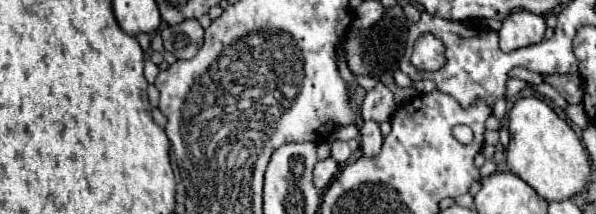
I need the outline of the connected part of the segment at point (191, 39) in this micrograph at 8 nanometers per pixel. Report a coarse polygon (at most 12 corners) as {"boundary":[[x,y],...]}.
{"boundary":[[198,19],[164,25],[162,39],[176,59],[192,59],[204,41]]}

